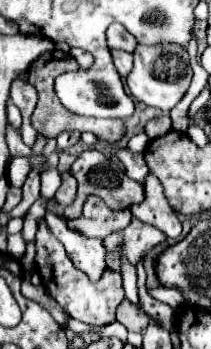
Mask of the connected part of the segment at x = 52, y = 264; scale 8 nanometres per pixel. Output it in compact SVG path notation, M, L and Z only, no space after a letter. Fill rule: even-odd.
M40 220L38 234L36 234L36 266L42 276L44 286L52 294L52 298L74 318L90 326L104 326L116 320L116 308L124 300L124 288L122 288L122 276L106 270L104 278L98 284L88 282L88 276L82 270L76 270L72 260L64 254L64 246L48 234L48 226L44 226L44 220Z

